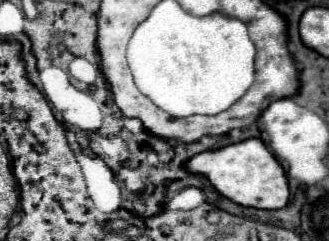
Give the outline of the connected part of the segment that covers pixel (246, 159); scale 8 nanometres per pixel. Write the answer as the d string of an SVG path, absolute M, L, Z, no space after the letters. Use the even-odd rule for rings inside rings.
M249 138L237 144L229 144L215 152L201 152L199 156L193 156L185 164L185 168L195 174L205 174L221 196L241 206L277 210L277 208L285 208L289 202L287 174L261 138Z

